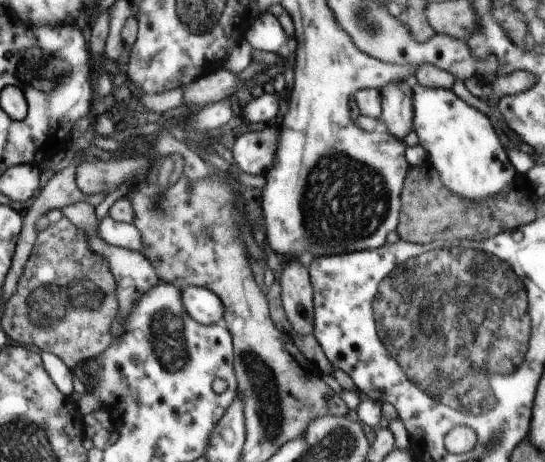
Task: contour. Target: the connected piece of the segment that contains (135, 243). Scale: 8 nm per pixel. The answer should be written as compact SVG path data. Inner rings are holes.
M107 214L99 222L99 238L115 247L140 251L143 247L140 231L134 223L123 223L114 220Z

